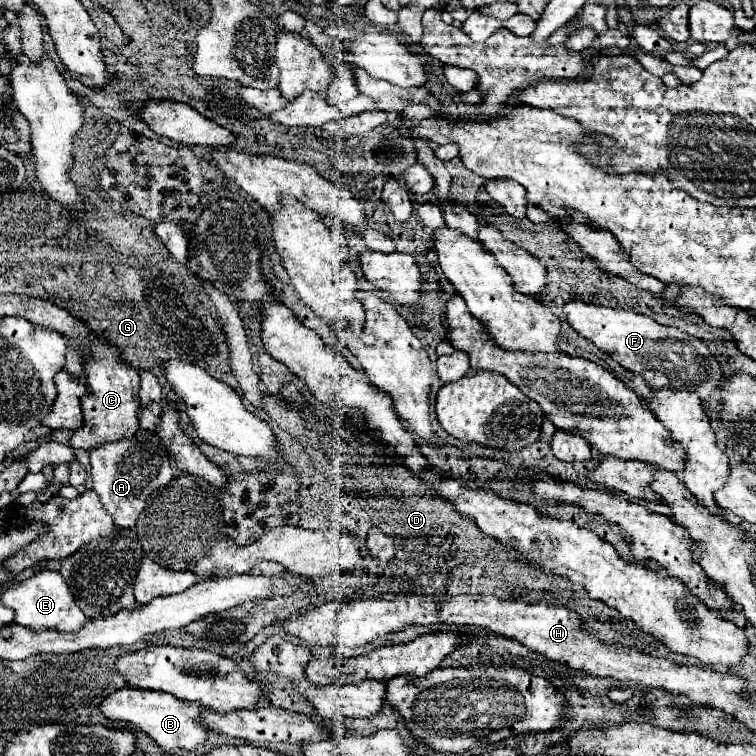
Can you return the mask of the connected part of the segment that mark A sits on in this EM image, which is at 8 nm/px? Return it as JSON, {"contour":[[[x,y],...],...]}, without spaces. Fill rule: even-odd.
{"contour":[[[142,428],[132,440],[124,438],[120,442],[104,444],[102,448],[90,450],[88,454],[92,464],[92,488],[98,492],[106,512],[112,516],[114,526],[120,530],[134,528],[140,512],[146,506],[146,498],[156,488],[172,480],[170,454],[166,444],[158,434],[146,434]]]}

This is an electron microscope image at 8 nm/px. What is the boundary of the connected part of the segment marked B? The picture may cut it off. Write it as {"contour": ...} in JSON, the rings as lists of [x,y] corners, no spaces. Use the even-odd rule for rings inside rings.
{"contour":[[[142,688],[116,690],[100,704],[100,712],[108,720],[126,722],[130,726],[140,728],[152,740],[156,740],[156,744],[164,750],[174,750],[174,748],[196,750],[198,746],[202,746],[206,742],[206,736],[210,730],[200,722],[202,710],[204,710],[204,706],[200,702],[182,702],[182,700],[174,698],[172,694],[142,690]]]}

